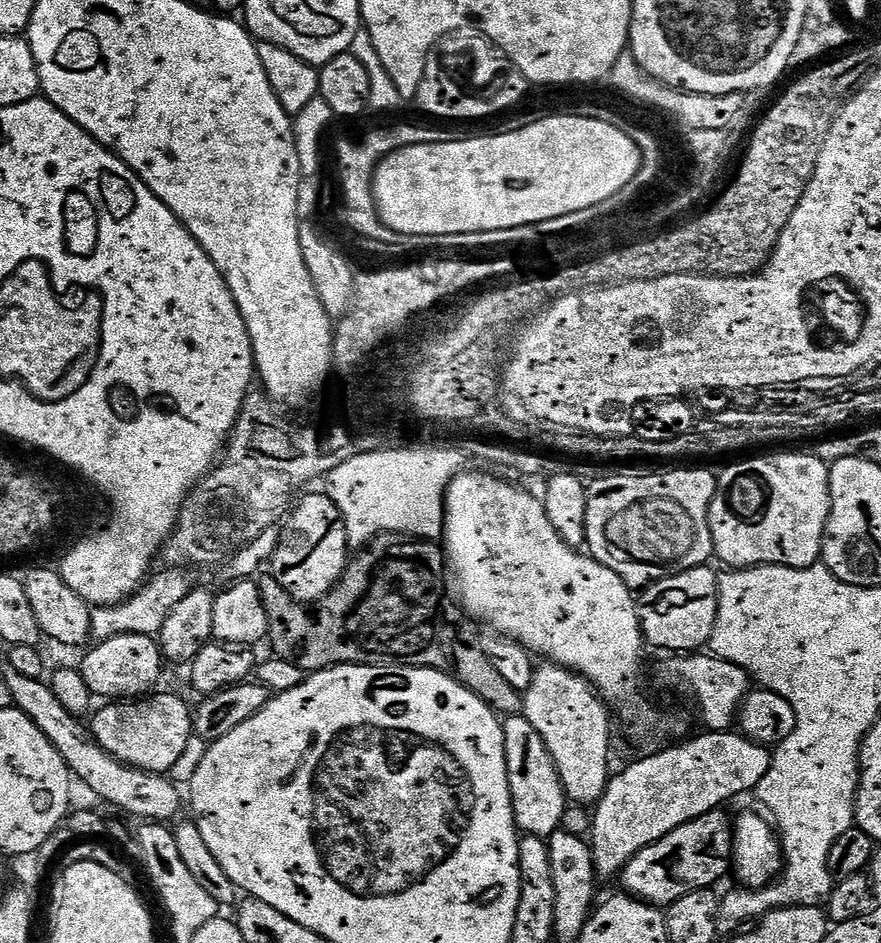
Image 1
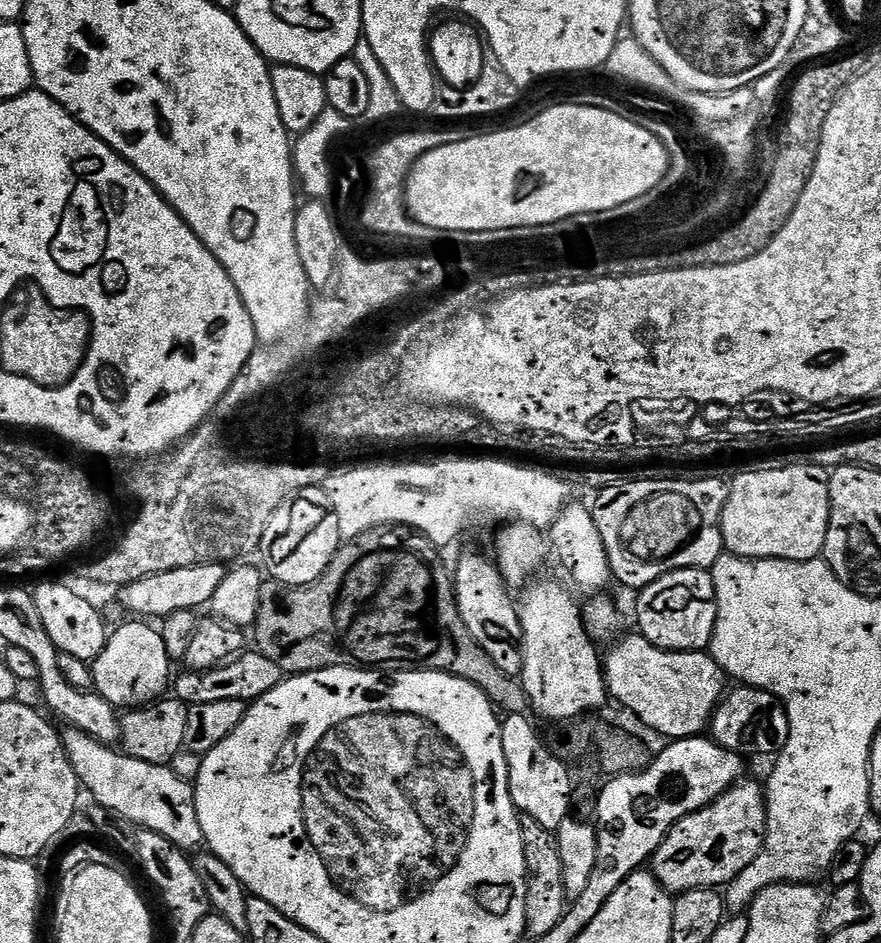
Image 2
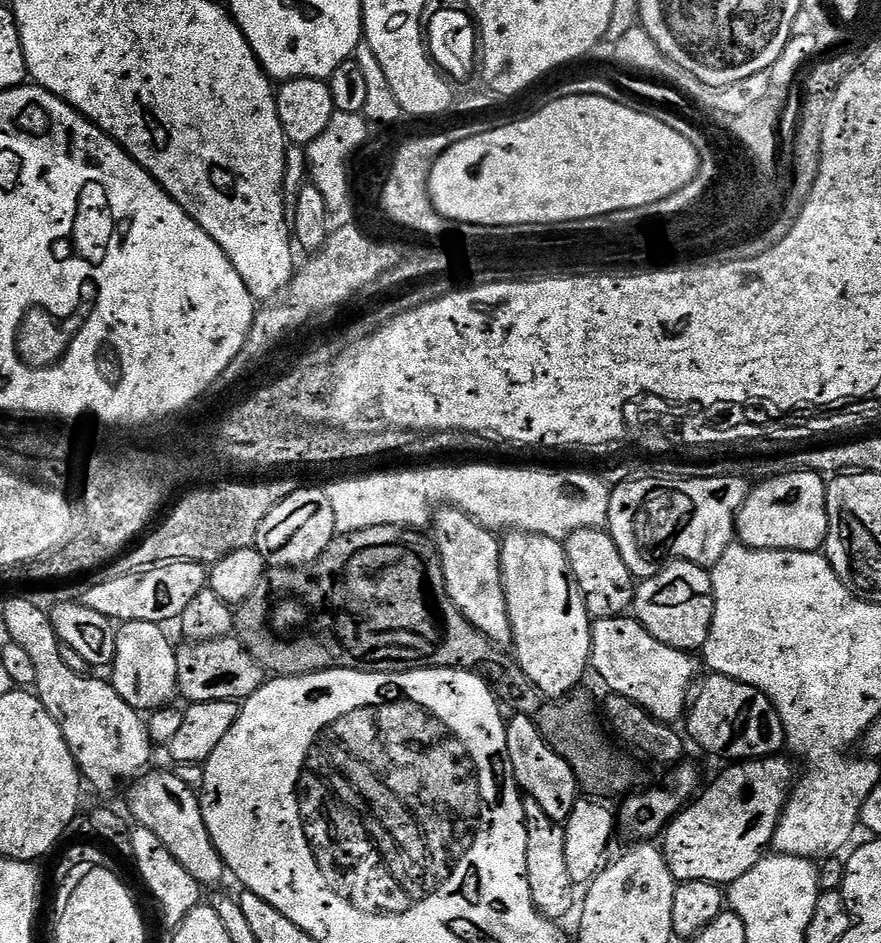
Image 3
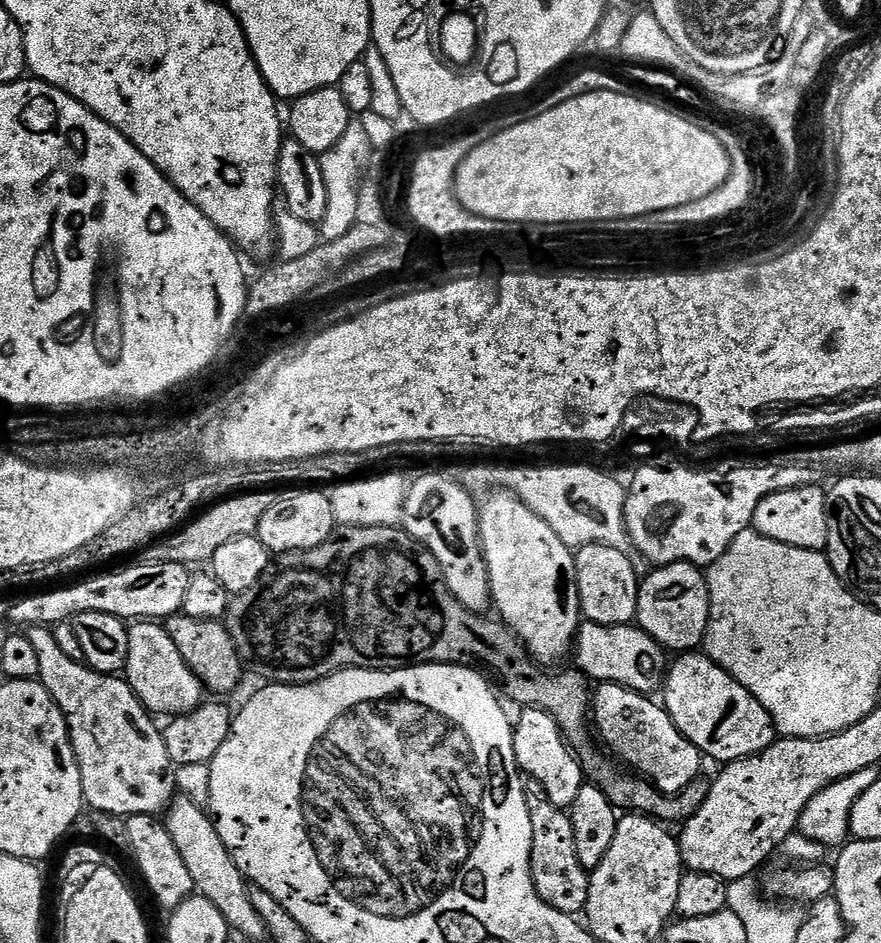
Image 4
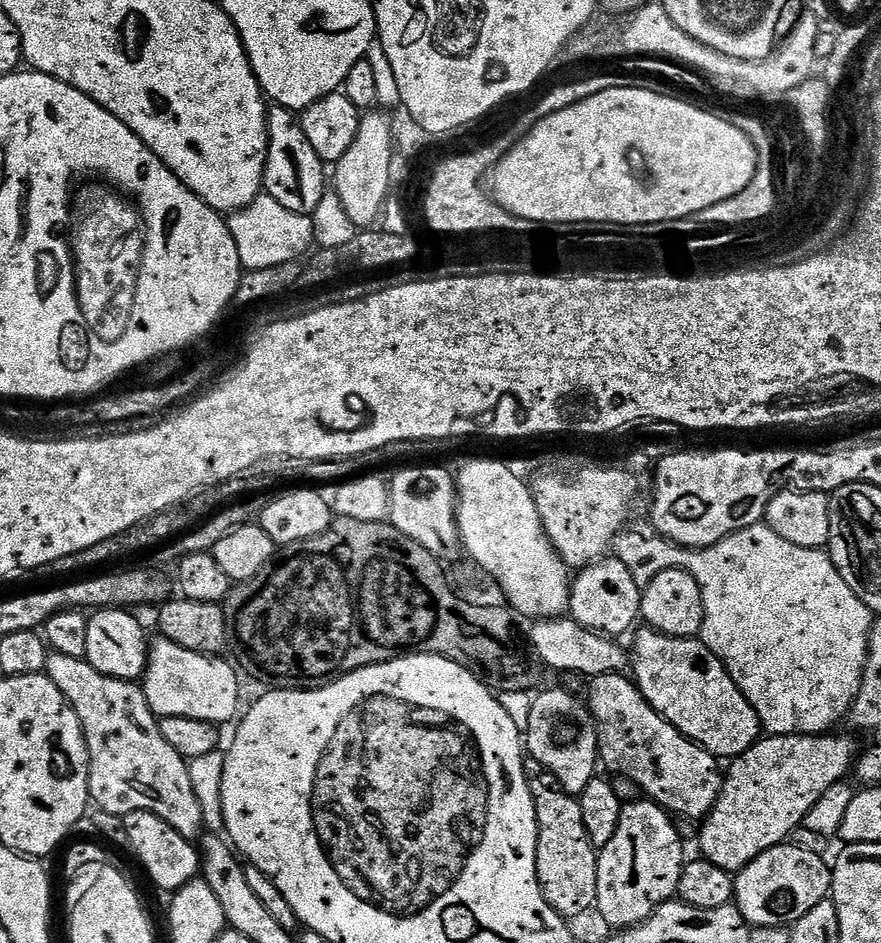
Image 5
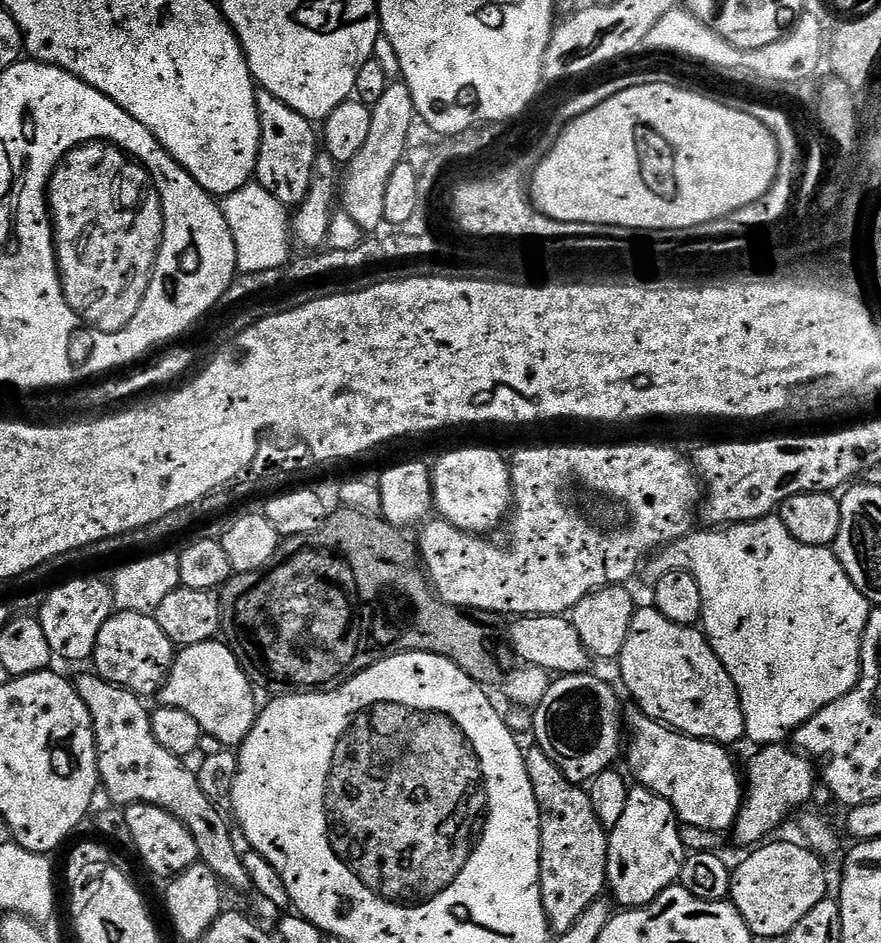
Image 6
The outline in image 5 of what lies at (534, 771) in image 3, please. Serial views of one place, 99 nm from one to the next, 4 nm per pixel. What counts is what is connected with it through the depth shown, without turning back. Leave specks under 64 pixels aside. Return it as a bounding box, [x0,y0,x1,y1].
[526,686,598,794]

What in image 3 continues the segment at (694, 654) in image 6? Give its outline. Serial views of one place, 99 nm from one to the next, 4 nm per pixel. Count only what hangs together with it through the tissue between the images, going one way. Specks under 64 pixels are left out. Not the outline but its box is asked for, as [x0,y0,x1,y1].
[686,674,786,762]

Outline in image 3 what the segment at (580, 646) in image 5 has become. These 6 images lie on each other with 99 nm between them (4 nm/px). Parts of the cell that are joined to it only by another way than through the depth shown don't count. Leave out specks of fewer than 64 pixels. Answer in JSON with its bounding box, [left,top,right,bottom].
[591,615,698,725]

